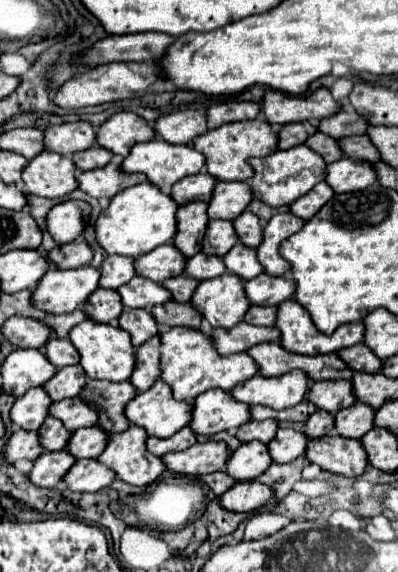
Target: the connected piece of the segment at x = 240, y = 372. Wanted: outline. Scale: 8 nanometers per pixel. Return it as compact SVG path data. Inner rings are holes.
M181 326L161 332L159 360L161 360L161 380L171 386L173 396L177 400L185 402L193 402L193 398L211 388L221 388L229 392L233 390L233 386L257 374L257 364L253 362L253 358L249 358L249 354L241 352L231 356L219 356L207 334L203 334L201 330L181 330Z

